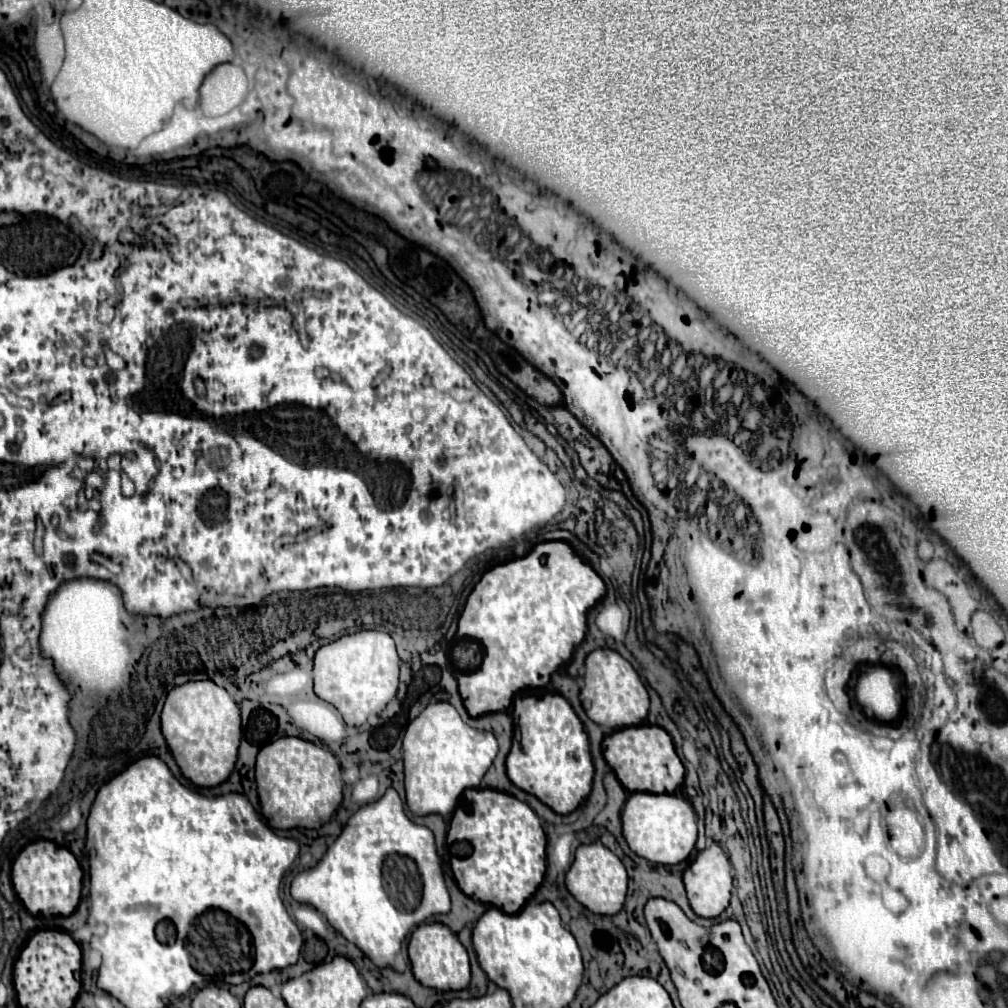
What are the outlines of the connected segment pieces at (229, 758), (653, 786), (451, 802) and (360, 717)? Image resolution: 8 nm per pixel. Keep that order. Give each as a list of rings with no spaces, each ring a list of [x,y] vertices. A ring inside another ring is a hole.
[[[211,680],[185,682],[167,694],[161,712],[161,732],[185,778],[197,786],[219,786],[229,778],[237,762],[241,740],[239,706],[225,688]]]
[[[627,726],[615,730],[603,738],[603,758],[619,778],[621,786],[629,792],[653,792],[653,794],[671,794],[675,792],[685,778],[685,768],[675,754],[671,736],[659,726]]]
[[[435,702],[415,718],[403,738],[405,792],[411,812],[451,816],[459,794],[467,788],[479,788],[487,768],[497,756],[497,740],[493,732],[467,726],[449,702]]]
[[[363,630],[347,634],[323,644],[313,654],[313,690],[321,700],[331,702],[343,714],[347,726],[361,726],[371,714],[379,714],[397,694],[397,684],[399,656],[387,632]]]

